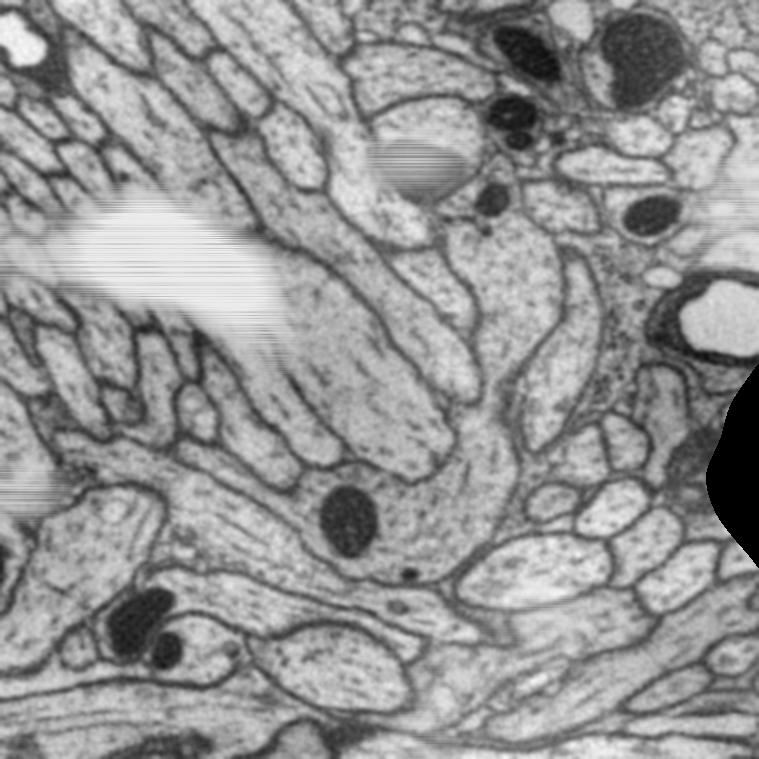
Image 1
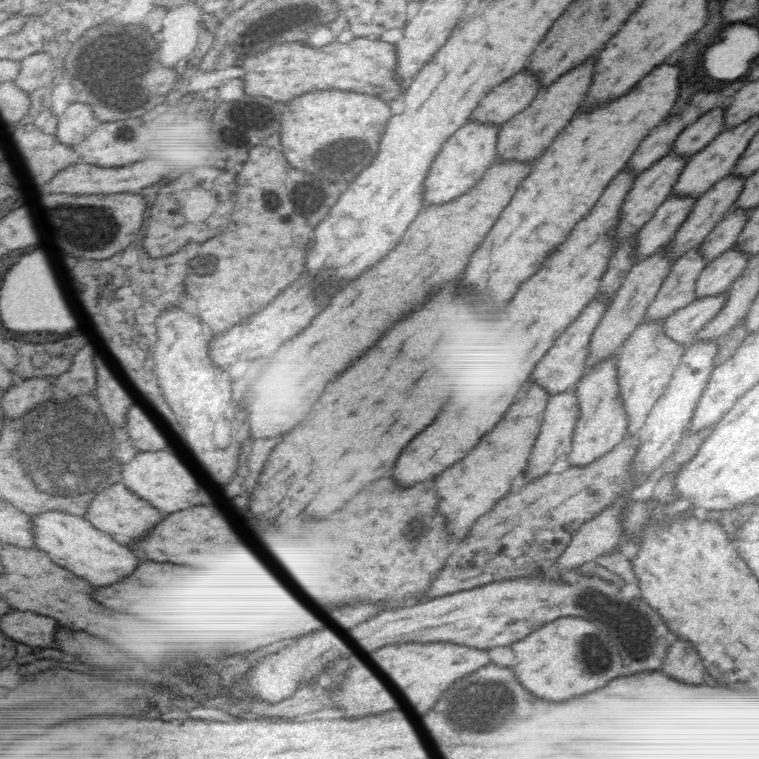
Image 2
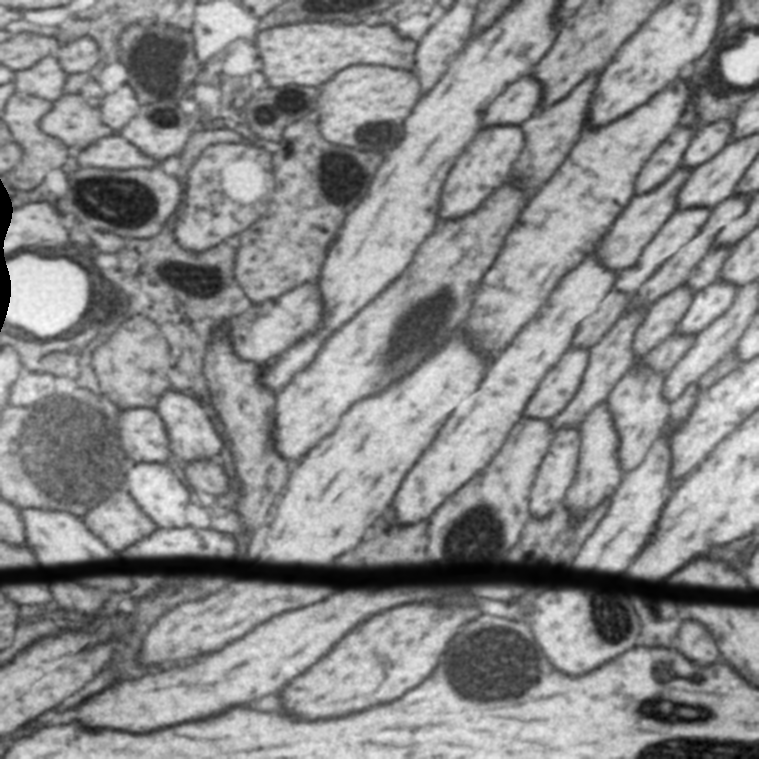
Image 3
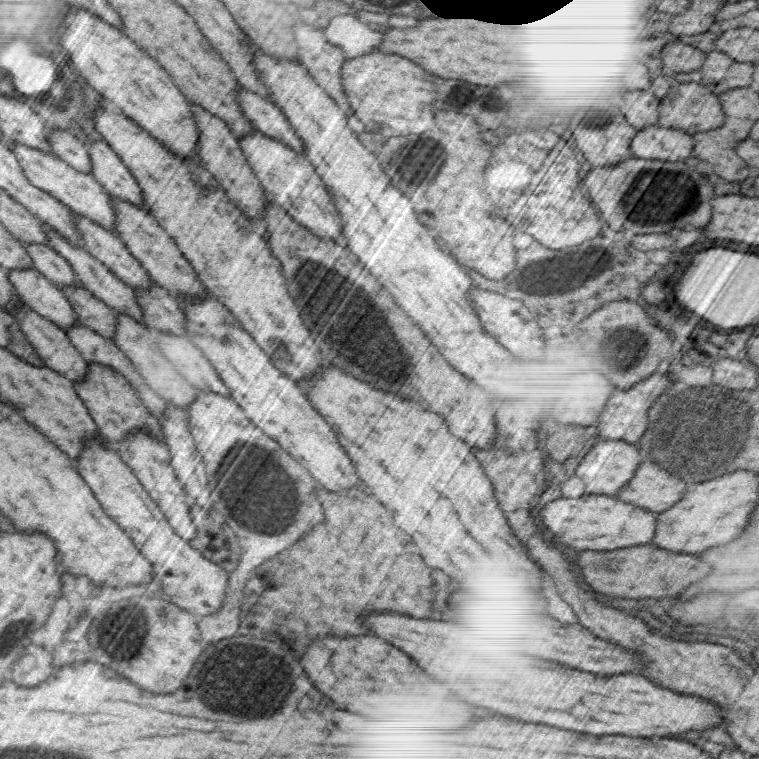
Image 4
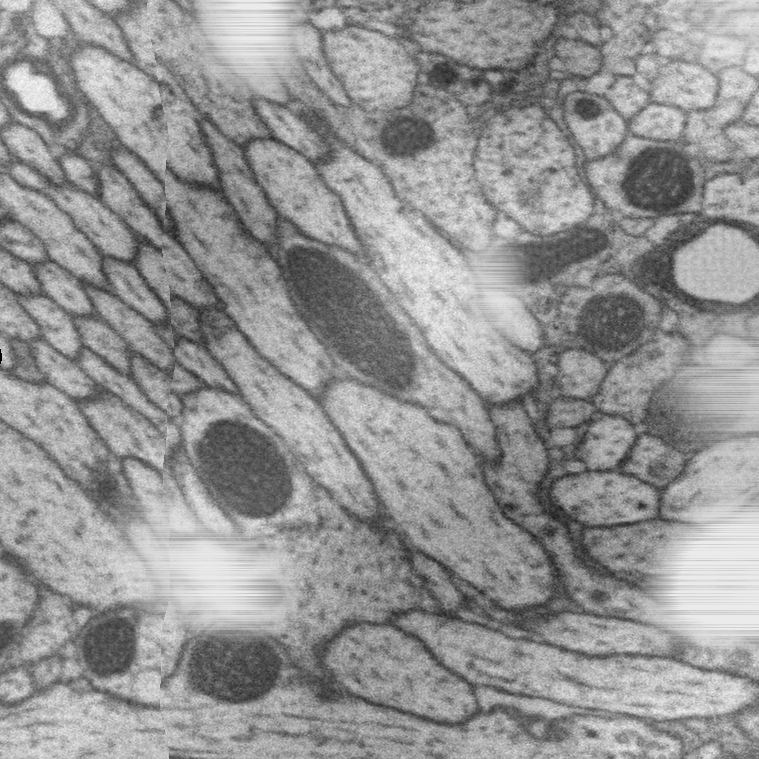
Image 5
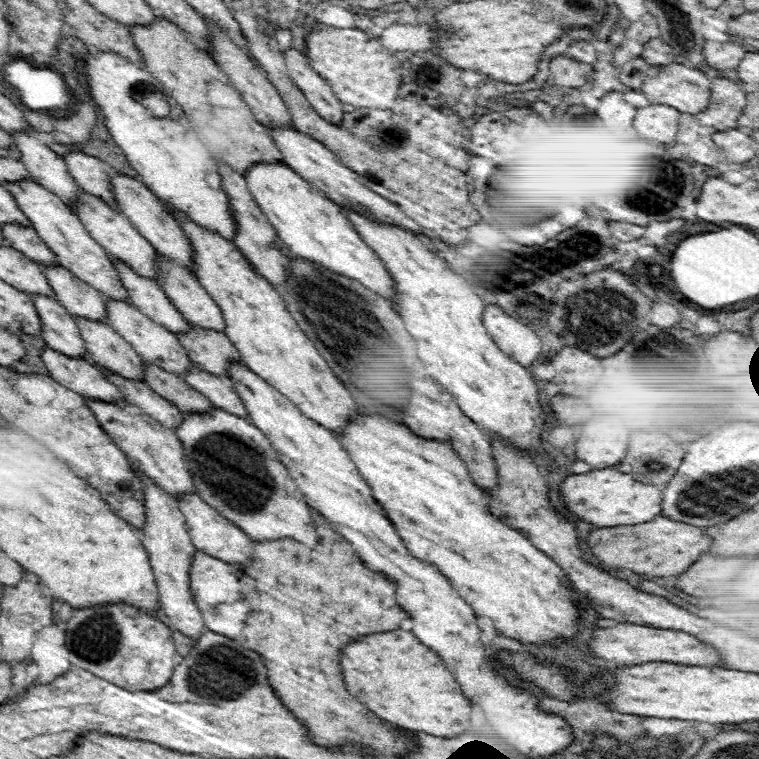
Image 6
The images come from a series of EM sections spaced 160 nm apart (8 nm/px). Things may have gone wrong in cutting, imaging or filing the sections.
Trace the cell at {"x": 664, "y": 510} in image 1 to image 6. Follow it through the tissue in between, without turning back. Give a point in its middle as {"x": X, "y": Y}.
{"x": 652, "y": 455}

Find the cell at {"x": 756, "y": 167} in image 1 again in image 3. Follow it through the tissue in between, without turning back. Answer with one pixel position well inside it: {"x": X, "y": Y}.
{"x": 22, "y": 113}

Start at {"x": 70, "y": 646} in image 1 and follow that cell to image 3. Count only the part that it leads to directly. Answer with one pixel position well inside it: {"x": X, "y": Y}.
{"x": 694, "y": 641}

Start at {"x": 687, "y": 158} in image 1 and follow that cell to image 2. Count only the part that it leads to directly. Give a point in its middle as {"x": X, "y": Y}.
{"x": 39, "y": 156}

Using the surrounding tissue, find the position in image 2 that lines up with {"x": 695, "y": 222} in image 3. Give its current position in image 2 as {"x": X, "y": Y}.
{"x": 678, "y": 222}

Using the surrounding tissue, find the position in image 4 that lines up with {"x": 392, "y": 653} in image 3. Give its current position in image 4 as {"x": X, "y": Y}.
{"x": 354, "y": 673}

